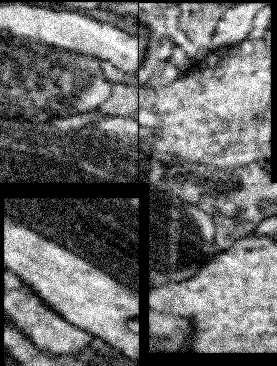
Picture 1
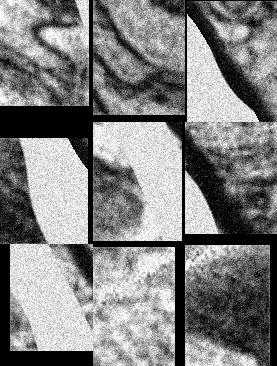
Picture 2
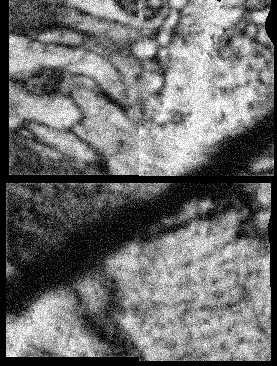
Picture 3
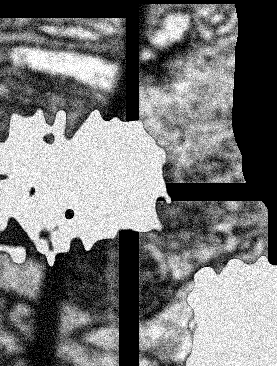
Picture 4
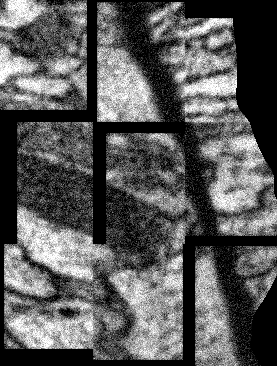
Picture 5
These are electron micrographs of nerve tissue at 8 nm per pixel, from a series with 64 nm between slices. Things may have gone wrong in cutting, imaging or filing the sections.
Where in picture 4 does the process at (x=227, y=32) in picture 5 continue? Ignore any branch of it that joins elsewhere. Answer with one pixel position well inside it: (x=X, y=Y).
(x=206, y=33)

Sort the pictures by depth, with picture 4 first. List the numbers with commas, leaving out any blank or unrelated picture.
4, 1, 2, 3, 5

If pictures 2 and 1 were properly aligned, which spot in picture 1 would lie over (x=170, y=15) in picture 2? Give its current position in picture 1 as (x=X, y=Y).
(x=96, y=275)

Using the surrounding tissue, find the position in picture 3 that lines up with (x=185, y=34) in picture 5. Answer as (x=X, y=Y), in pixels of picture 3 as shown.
(x=237, y=23)

